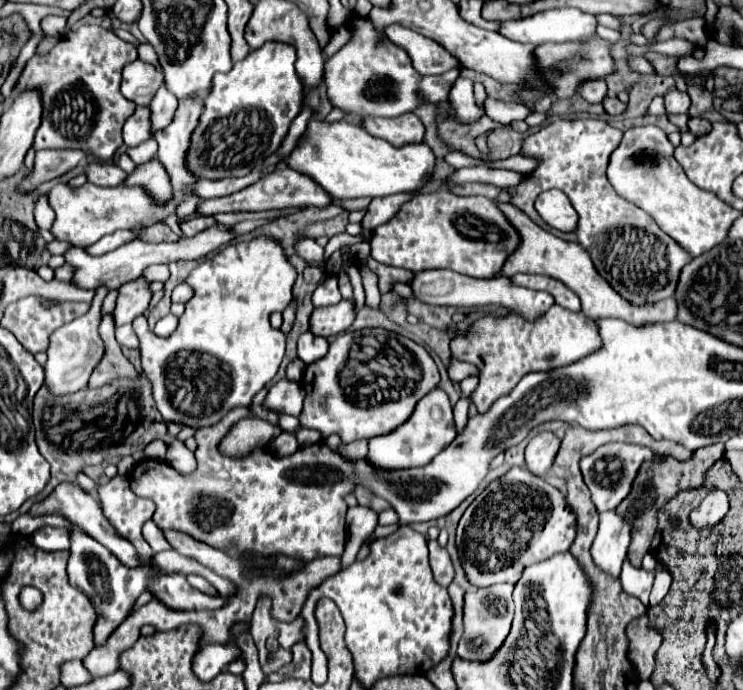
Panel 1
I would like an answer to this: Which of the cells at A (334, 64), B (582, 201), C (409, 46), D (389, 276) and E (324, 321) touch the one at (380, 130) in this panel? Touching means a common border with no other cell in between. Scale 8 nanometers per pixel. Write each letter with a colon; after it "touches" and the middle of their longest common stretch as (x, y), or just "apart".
A: touches (384, 116)
B: apart
C: apart
D: apart
E: apart

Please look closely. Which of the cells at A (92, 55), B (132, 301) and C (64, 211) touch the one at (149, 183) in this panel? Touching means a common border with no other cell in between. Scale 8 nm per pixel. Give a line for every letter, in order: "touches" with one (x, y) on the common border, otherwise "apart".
A: apart
B: apart
C: touches (149, 194)

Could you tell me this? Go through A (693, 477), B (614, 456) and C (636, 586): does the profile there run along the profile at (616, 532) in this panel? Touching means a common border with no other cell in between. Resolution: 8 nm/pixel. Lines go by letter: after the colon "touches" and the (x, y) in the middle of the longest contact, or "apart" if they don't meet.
A: touches (630, 539)
B: touches (606, 510)
C: touches (621, 566)

